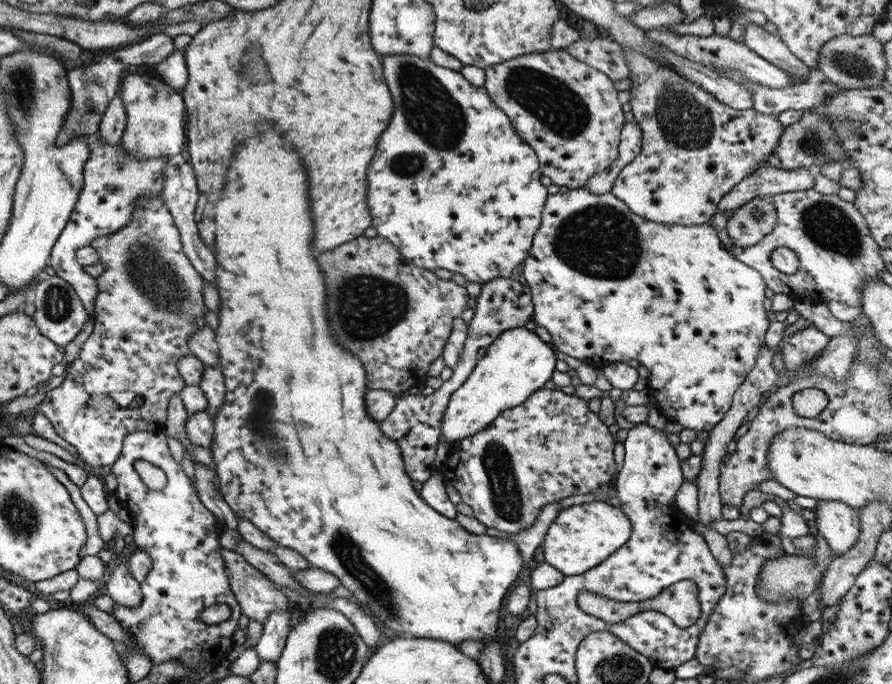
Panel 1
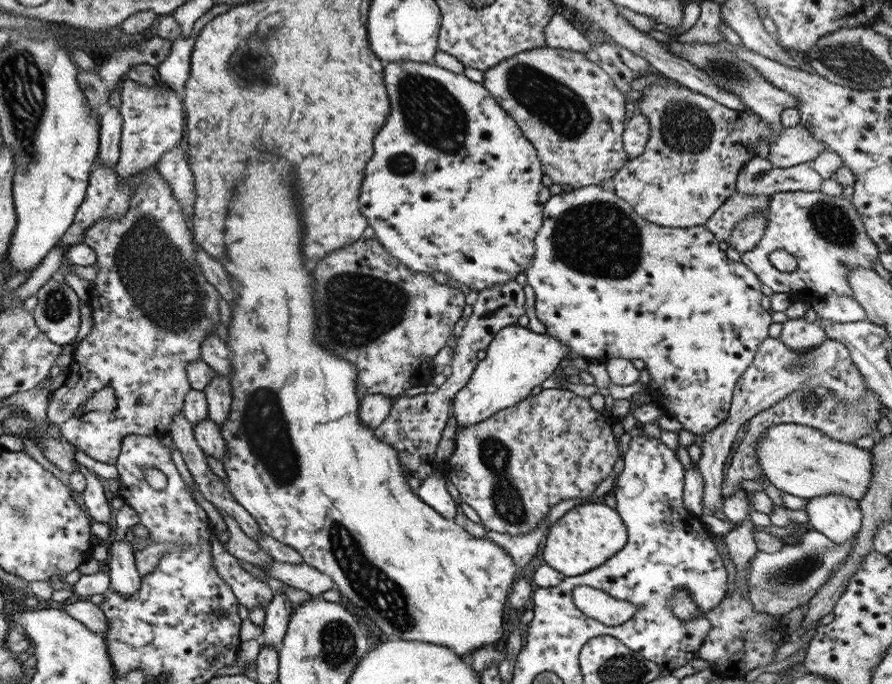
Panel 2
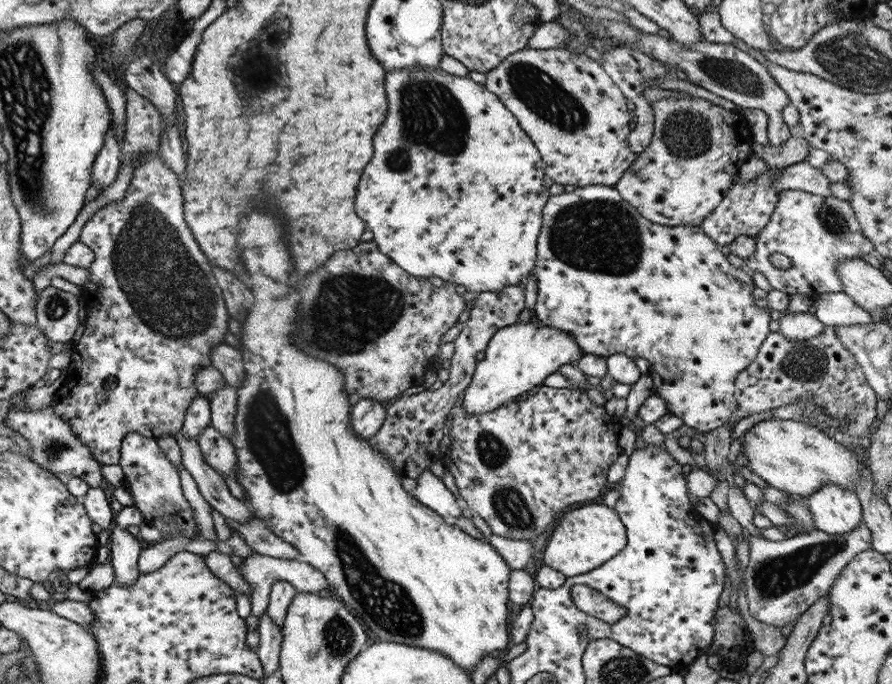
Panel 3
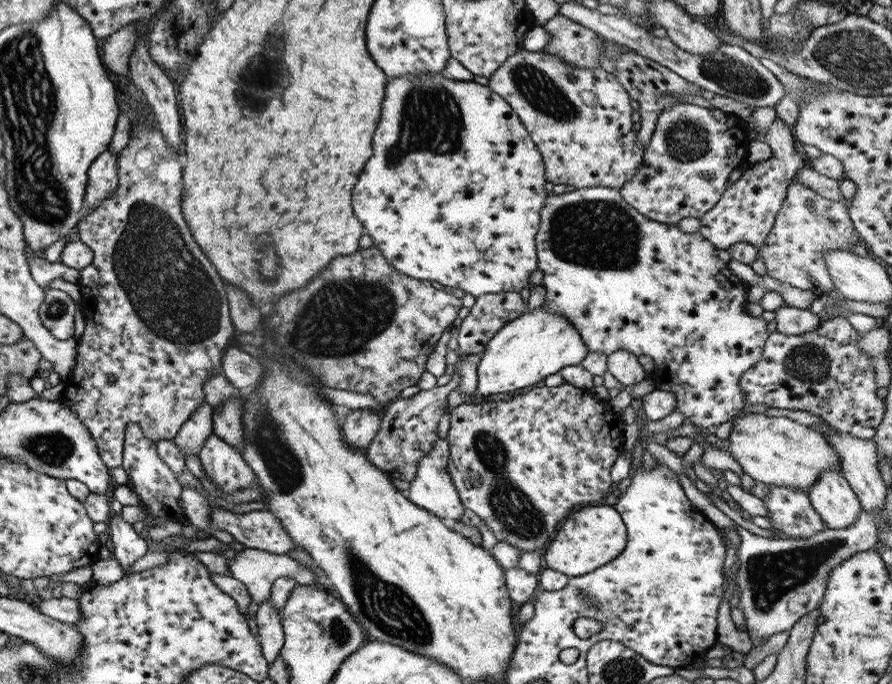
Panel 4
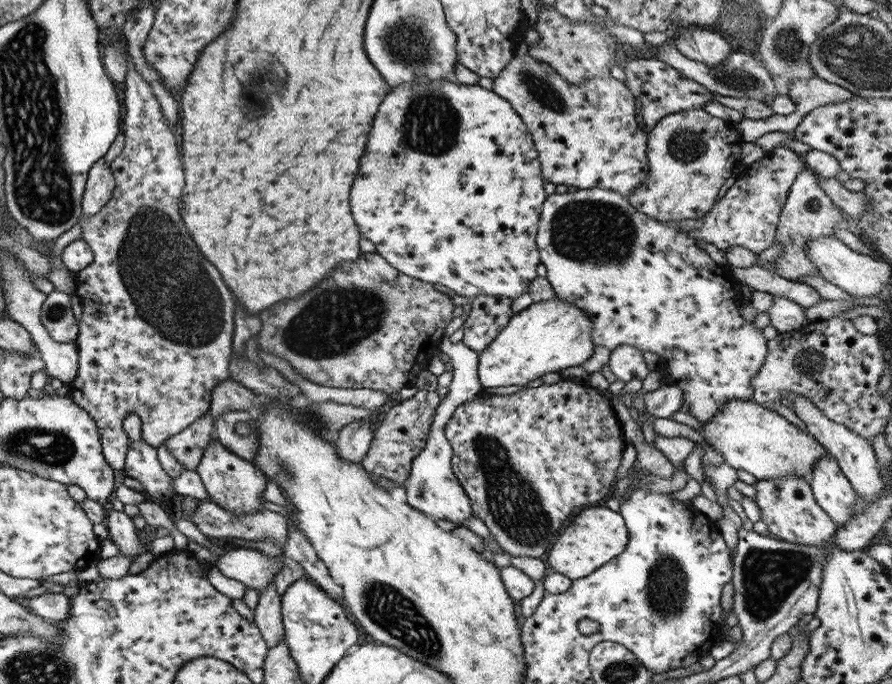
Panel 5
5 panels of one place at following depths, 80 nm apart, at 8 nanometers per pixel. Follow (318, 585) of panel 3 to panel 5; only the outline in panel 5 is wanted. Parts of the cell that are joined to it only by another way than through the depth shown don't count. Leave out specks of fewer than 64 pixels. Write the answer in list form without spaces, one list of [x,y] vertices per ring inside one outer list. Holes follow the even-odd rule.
[[[236,548],[216,557],[217,570],[227,578],[256,590],[258,594],[280,569],[281,556],[265,556],[255,549]]]

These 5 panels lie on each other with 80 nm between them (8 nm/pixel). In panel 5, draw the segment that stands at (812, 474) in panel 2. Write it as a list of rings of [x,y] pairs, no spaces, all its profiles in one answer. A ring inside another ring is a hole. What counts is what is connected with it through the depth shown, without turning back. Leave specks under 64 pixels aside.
[[[731,400],[698,432],[707,446],[723,457],[725,464],[744,470],[760,481],[779,477],[803,477],[808,474],[827,450],[809,433],[797,429],[773,410],[767,410],[751,400]]]

